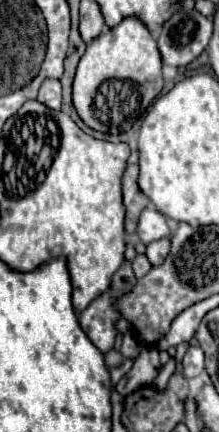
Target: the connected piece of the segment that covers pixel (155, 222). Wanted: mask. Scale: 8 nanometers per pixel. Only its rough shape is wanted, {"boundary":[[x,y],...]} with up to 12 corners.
{"boundary":[[145,208],[137,236],[143,244],[171,234],[167,218]]}

